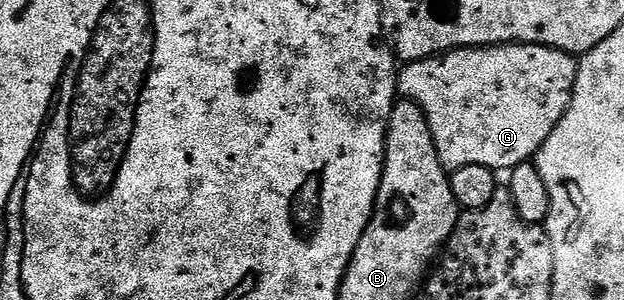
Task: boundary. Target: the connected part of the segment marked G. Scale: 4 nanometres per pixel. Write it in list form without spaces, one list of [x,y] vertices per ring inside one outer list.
[[[539,43],[461,47],[432,59],[405,63],[397,77],[402,100],[417,103],[427,117],[446,172],[467,165],[512,169],[528,163],[569,107],[578,60]]]

